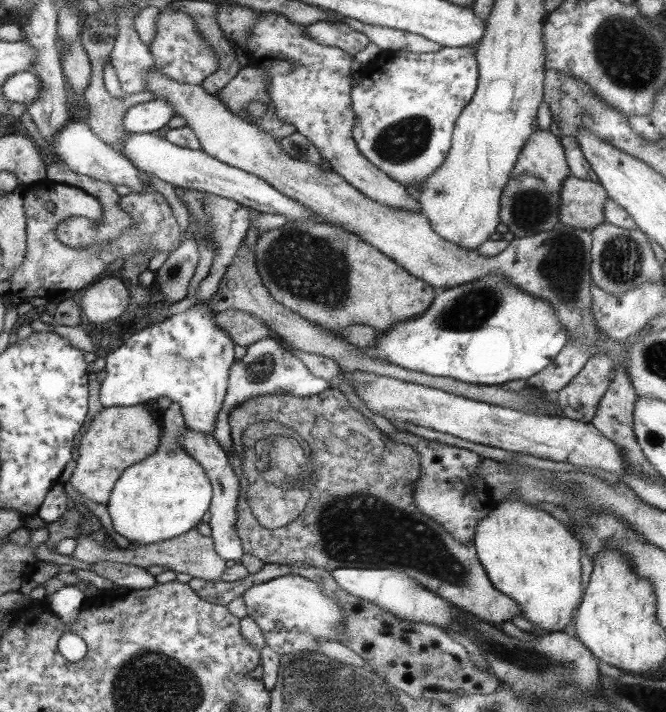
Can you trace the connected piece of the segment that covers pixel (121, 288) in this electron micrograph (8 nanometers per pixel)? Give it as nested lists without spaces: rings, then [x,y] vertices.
[[[115,274],[103,276],[83,297],[85,316],[95,323],[114,321],[131,308],[131,290]]]

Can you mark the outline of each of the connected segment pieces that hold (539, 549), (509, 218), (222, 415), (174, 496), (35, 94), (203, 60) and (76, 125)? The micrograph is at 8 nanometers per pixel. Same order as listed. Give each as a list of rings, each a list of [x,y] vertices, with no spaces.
[[[516,496],[496,503],[486,518],[479,522],[474,539],[479,560],[487,570],[491,584],[518,602],[523,610],[522,617],[536,628],[550,632],[564,631],[574,620],[575,612],[583,600],[582,566],[580,566],[580,540],[568,530],[563,522],[534,504],[518,500]]]
[[[540,130],[531,136],[526,142],[518,159],[508,184],[504,187],[502,196],[502,210],[500,211],[500,222],[508,226],[508,232],[514,235],[514,238],[527,238],[535,236],[542,232],[551,232],[557,225],[560,225],[561,208],[562,208],[562,192],[563,184],[570,177],[570,170],[566,164],[566,156],[564,156],[564,148],[560,144],[560,140],[552,134]]]
[[[270,336],[262,338],[254,344],[247,346],[246,355],[240,360],[235,360],[231,366],[230,383],[228,383],[226,398],[223,400],[223,407],[220,408],[219,415],[216,416],[216,424],[212,434],[218,444],[226,452],[232,450],[232,437],[230,434],[230,423],[228,414],[232,408],[240,406],[242,402],[262,396],[262,394],[294,394],[294,396],[314,396],[324,392],[332,386],[322,378],[316,378],[306,368],[306,365],[295,356],[295,351],[277,337]]]
[[[172,402],[161,415],[164,436],[159,450],[123,472],[107,504],[114,530],[138,545],[176,539],[192,531],[209,510],[214,494],[214,486],[203,465],[179,442],[187,424],[182,406]]]
[[[32,70],[22,71],[8,79],[3,90],[10,101],[30,106],[44,91],[44,80]]]
[[[170,6],[158,10],[156,36],[150,42],[149,49],[154,56],[156,70],[180,83],[204,85],[206,78],[219,70],[219,57],[200,32],[195,18]]]
[[[75,118],[70,125],[66,126],[55,137],[52,148],[57,159],[65,161],[74,172],[110,182],[124,192],[144,191],[142,171],[135,168],[119,150],[108,145],[96,132],[93,132],[84,118]]]

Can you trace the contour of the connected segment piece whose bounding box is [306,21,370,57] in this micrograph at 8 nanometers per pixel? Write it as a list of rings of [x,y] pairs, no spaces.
[[[342,21],[314,22],[306,27],[306,33],[310,39],[323,45],[341,48],[345,53],[351,53],[353,57],[360,50],[364,50],[370,41],[363,32],[356,31]]]

